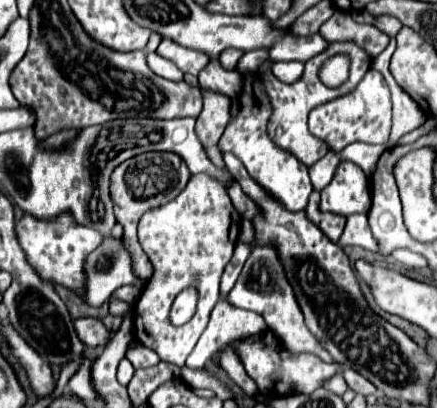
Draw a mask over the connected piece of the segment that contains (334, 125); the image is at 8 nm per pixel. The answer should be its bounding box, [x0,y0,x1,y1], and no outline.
[309,69,391,151]

